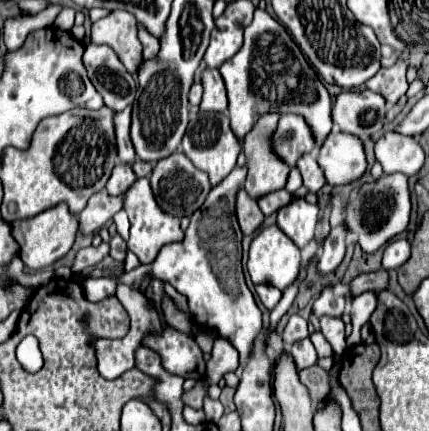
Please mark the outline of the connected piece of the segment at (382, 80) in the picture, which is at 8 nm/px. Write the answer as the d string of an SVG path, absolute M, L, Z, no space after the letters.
M399 59L395 65L387 67L387 69L379 69L373 79L365 81L365 87L381 93L387 99L387 105L395 105L399 101L401 95L407 93L407 79L405 73L407 69L413 65L411 59Z

